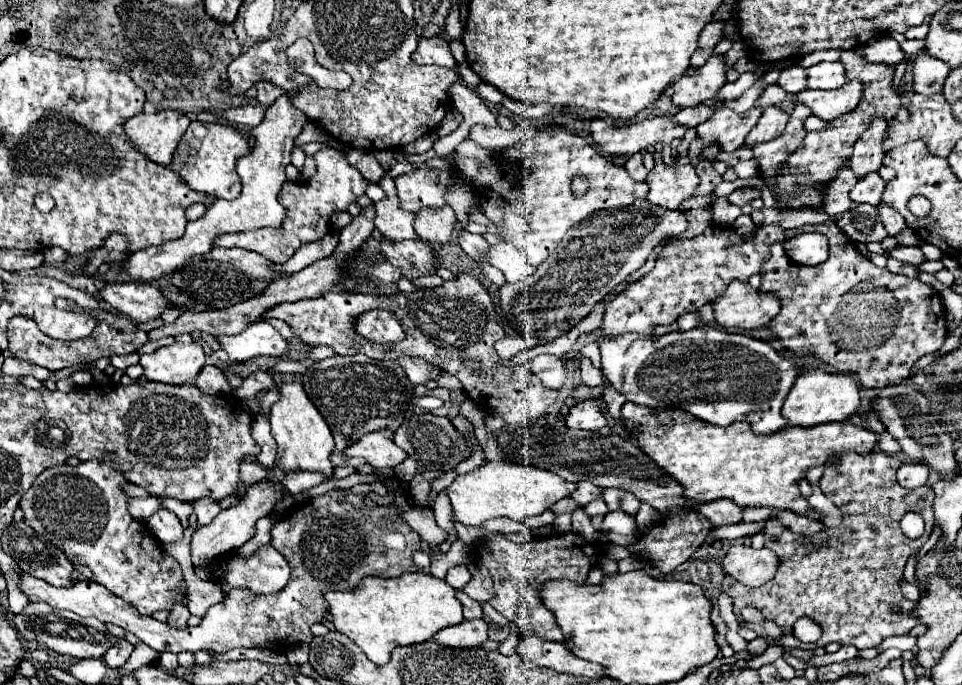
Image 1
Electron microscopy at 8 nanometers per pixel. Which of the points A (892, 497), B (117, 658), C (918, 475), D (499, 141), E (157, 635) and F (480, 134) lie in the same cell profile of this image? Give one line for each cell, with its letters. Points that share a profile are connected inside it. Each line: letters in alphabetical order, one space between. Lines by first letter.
A
B
C
D F
E

